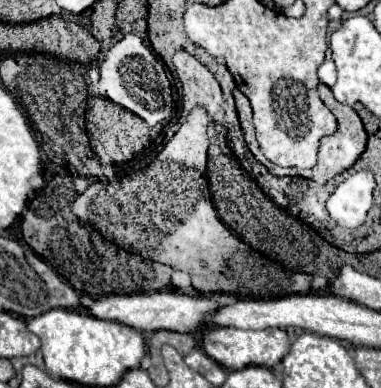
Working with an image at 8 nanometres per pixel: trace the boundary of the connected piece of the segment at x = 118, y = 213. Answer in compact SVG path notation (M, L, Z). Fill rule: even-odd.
M194 108L148 168L120 180L90 184L76 198L74 214L120 248L188 272L198 292L240 294L238 298L256 300L310 292L310 274L288 272L268 258L262 264L262 254L238 240L218 220L206 182L208 122L206 110Z

